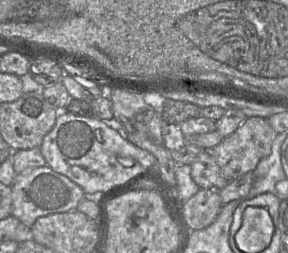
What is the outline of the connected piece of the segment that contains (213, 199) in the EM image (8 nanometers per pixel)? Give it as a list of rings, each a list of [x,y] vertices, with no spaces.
[[[199,189],[182,203],[184,218],[192,231],[205,229],[218,217],[223,207],[219,190]]]

